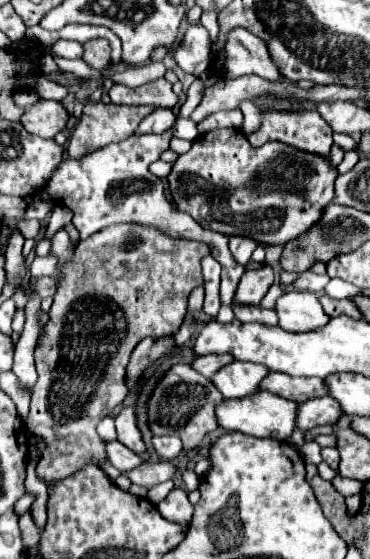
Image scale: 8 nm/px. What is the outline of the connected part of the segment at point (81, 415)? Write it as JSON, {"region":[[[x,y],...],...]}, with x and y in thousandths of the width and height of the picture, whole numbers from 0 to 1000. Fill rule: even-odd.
{"region":[[[297,403],[205,438],[200,460],[173,470],[151,496],[151,528],[135,553],[135,574],[108,603],[108,617],[92,628],[103,682],[86,692],[81,739],[65,753],[70,767],[86,775],[97,753],[108,753],[108,760],[119,757],[124,771],[108,771],[108,778],[124,785],[124,803],[119,818],[97,832],[97,850],[124,868],[162,864],[238,825],[259,828],[286,818],[259,760],[297,739],[297,732],[330,721],[346,703],[335,689],[335,664],[351,649],[351,635],[384,606],[459,603],[486,589],[508,549],[508,528],[546,506],[541,463],[562,453],[568,442],[546,431],[459,428],[411,406],[373,403]],[[141,753],[173,753],[168,760],[178,760],[178,767],[130,767],[124,760],[141,760]],[[157,785],[184,792],[184,803],[178,796],[146,796]]]}

